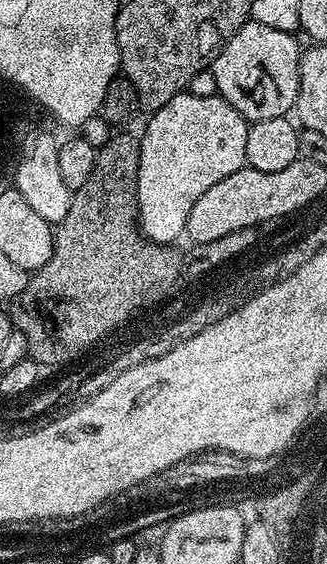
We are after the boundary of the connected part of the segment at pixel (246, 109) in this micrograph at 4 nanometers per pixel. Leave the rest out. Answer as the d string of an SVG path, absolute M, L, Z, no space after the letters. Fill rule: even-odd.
M252 21L244 23L213 62L211 76L217 86L214 87L216 94L226 99L247 121L288 116L294 110L301 88L303 47L297 44L297 37Z

